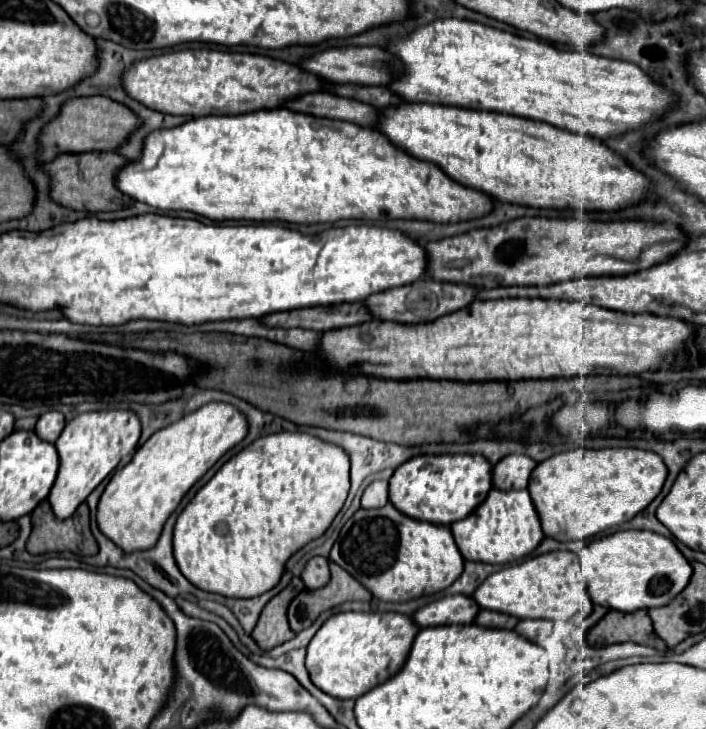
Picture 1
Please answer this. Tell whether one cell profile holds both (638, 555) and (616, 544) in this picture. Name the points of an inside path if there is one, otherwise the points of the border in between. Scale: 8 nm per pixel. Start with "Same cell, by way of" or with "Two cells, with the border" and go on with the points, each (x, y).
Same cell, by way of (630, 553)

